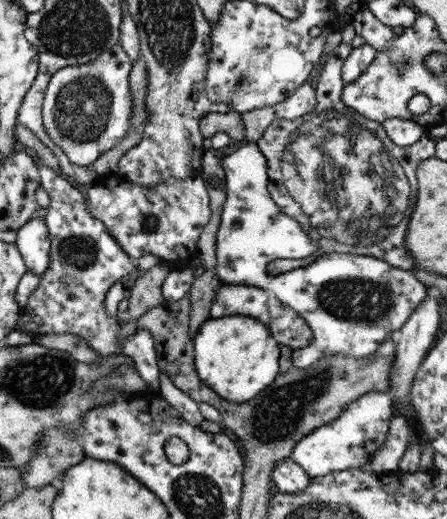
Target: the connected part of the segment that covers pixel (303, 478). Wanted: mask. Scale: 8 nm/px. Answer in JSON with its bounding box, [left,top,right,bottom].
[271,457,311,494]

